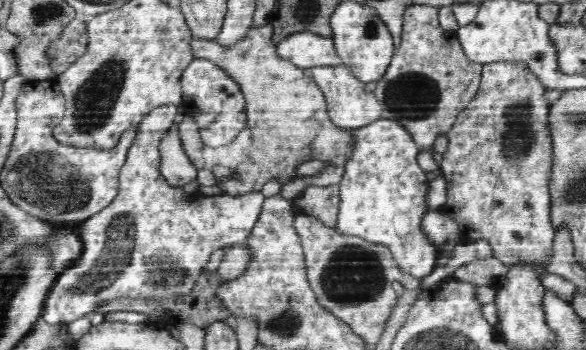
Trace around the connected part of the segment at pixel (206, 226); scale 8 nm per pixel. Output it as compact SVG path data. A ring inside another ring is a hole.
M161 105L156 109L153 109L148 115L145 115L140 124L137 125L137 137L130 146L127 153L125 164L122 165L119 171L119 189L118 195L110 202L110 205L106 205L100 213L95 213L92 217L80 225L77 235L82 239L82 257L74 263L74 265L65 271L58 274L57 280L54 281L52 289L50 289L49 296L45 299L45 305L41 313L41 319L48 322L50 325L66 323L69 324L90 312L93 312L96 308L101 308L102 305L108 301L117 300L120 297L141 299L147 298L150 300L166 300L176 298L178 296L186 296L192 292L192 289L197 285L196 279L202 275L203 271L207 267L207 263L210 260L212 253L218 249L226 248L227 246L234 246L234 243L245 243L248 237L252 234L254 226L258 222L258 215L262 211L262 203L266 196L258 191L254 193L239 194L238 197L232 197L231 195L220 194L215 196L207 196L205 194L196 191L192 194L186 194L182 188L175 188L171 186L162 172L160 172L160 141L162 137L166 135L168 129L175 127L174 119L176 119L176 105Z

